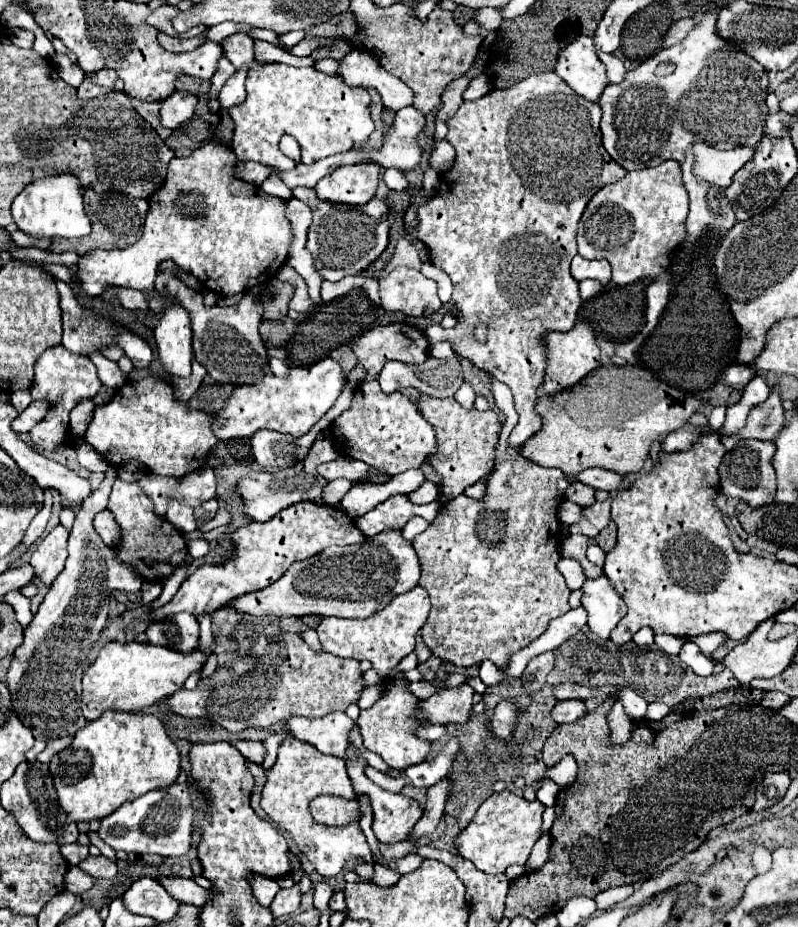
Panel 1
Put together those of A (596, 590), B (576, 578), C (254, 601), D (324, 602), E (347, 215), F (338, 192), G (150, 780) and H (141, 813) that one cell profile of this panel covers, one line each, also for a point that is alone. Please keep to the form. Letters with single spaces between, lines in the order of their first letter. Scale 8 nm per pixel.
A
B
C D
E
F
G
H

